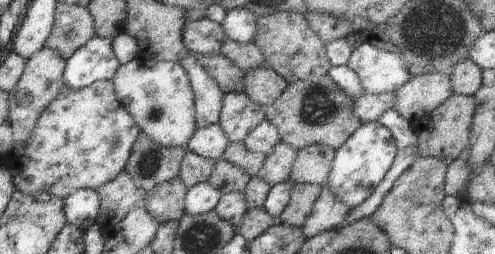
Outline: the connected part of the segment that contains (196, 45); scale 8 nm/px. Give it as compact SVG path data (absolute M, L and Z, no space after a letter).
M204 17L186 20L183 27L183 43L195 55L219 55L225 41L224 29L220 24Z

